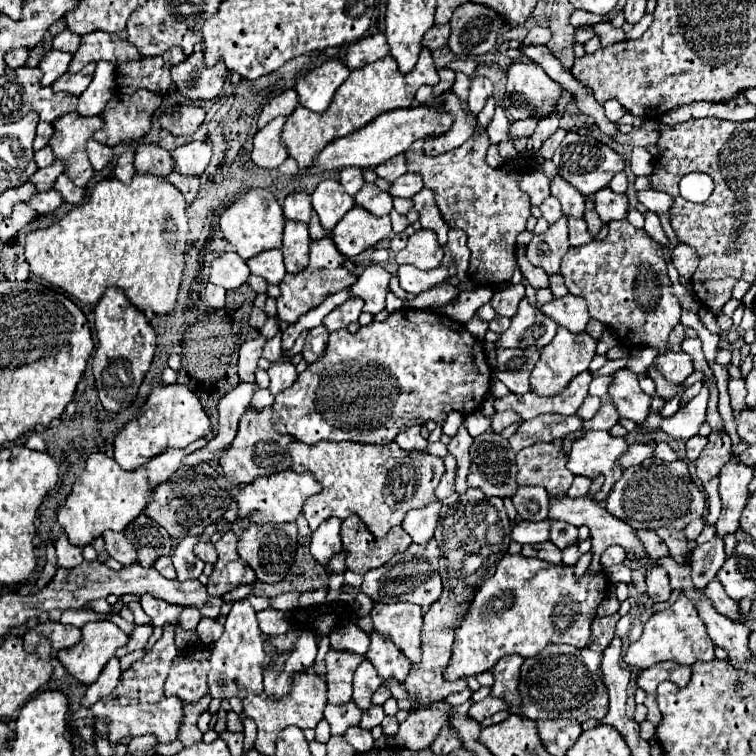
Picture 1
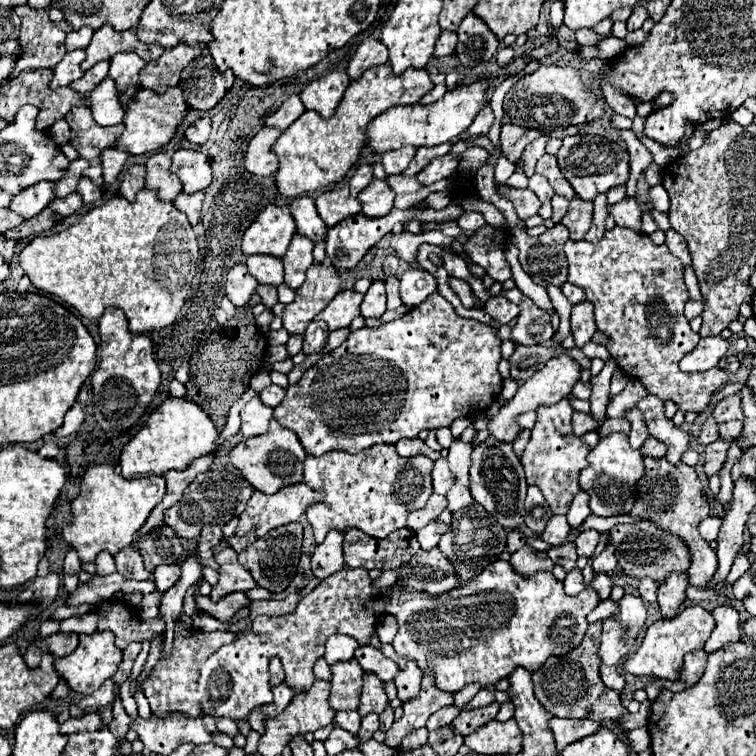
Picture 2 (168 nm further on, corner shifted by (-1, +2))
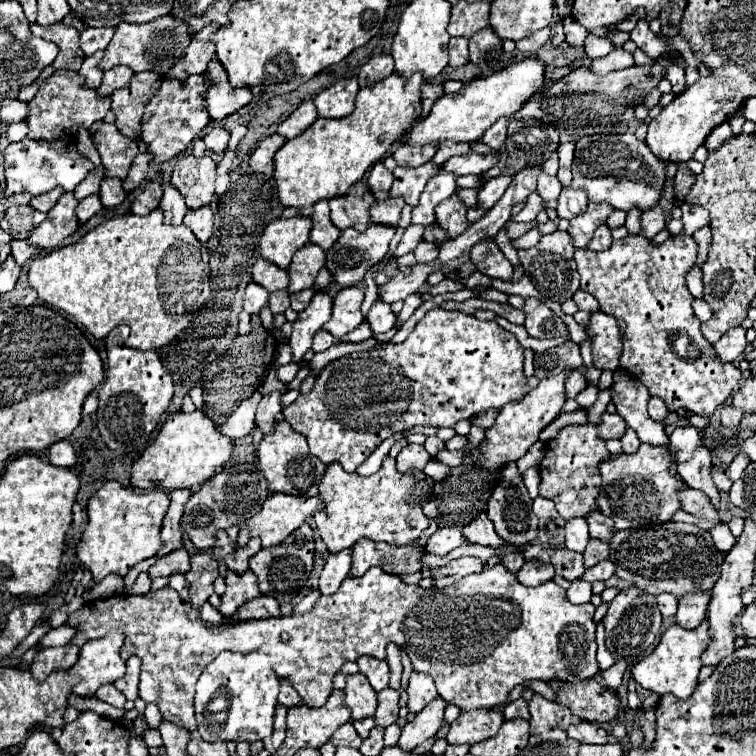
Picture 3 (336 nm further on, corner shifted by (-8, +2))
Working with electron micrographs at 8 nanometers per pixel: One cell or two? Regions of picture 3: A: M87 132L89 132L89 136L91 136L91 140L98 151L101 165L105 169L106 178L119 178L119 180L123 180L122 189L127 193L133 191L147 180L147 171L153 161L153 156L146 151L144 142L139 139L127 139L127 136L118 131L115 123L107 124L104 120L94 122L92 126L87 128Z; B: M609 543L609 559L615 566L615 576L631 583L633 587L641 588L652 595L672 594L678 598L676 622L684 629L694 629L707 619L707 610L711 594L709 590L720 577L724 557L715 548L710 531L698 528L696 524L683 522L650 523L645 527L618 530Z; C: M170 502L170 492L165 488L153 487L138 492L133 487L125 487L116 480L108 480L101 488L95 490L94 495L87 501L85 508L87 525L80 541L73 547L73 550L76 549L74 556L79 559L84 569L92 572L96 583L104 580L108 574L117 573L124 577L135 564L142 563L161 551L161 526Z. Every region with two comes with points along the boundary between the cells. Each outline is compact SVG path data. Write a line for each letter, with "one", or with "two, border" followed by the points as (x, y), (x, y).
A: two, border (145, 151), (140, 152), (132, 160), (123, 180)
B: two, border (708, 591), (686, 592), (678, 599)
C: one

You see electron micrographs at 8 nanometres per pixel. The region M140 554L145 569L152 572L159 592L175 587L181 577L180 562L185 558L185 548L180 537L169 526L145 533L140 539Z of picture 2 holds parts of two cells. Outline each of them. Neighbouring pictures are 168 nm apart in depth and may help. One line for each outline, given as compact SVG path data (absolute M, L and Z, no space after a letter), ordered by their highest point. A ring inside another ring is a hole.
M166 525L145 533L140 539L140 554L145 569L152 573L158 566L180 563L186 556L180 537Z
M180 563L167 564L155 568L152 574L156 590L164 593L175 587L181 577L181 573Z

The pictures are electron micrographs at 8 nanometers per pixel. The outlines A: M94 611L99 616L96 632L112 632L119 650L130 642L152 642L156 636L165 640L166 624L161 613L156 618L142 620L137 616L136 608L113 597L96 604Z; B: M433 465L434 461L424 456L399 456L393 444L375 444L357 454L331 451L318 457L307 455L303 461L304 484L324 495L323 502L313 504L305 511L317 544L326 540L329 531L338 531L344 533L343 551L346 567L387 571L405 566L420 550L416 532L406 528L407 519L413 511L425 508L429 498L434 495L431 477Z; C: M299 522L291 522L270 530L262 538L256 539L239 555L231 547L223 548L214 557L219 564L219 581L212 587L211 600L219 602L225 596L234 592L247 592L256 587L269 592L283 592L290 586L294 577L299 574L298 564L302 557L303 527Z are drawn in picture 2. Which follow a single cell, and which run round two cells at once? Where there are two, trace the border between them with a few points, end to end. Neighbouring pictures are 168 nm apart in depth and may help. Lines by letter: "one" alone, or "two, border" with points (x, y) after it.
A: one
B: two, border (405, 528), (395, 529), (385, 538), (373, 537), (357, 527), (351, 527), (344, 533)
C: two, border (238, 555), (237, 560), (250, 573), (256, 586)

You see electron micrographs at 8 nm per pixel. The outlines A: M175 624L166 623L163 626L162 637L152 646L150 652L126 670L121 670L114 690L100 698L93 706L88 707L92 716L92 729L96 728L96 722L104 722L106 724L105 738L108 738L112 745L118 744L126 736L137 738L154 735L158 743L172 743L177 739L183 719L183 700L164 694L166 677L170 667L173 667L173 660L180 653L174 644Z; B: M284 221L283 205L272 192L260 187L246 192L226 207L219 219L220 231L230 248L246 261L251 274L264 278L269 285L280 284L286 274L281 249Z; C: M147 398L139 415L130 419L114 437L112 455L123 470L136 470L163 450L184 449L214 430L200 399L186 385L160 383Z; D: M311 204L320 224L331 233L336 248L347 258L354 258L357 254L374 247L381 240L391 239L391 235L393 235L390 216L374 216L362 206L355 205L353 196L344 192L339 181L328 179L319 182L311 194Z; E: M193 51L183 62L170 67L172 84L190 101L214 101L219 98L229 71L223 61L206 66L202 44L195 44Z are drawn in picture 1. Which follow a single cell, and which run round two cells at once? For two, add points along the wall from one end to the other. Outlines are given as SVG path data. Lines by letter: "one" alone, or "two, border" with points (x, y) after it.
A: one
B: two, border (280, 249), (264, 249), (246, 261)
C: one
D: two, border (355, 205), (340, 219), (331, 231)
E: one

